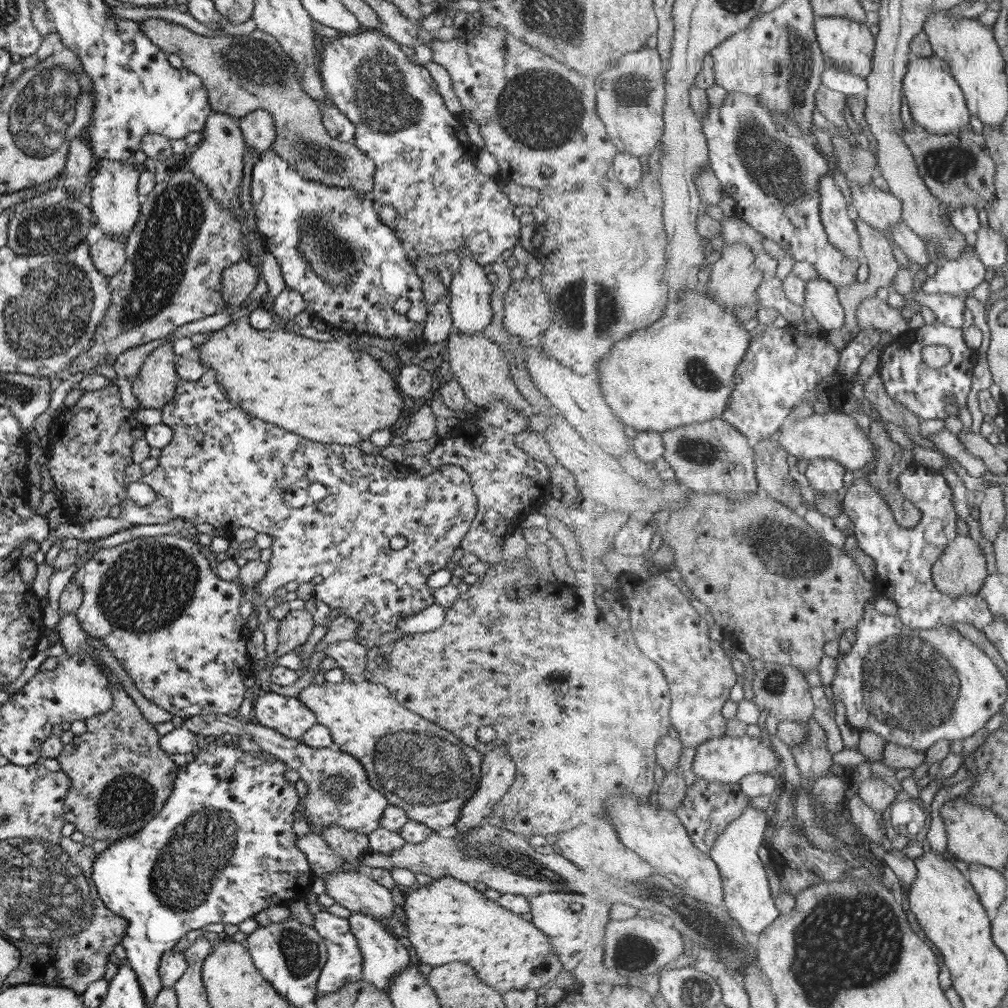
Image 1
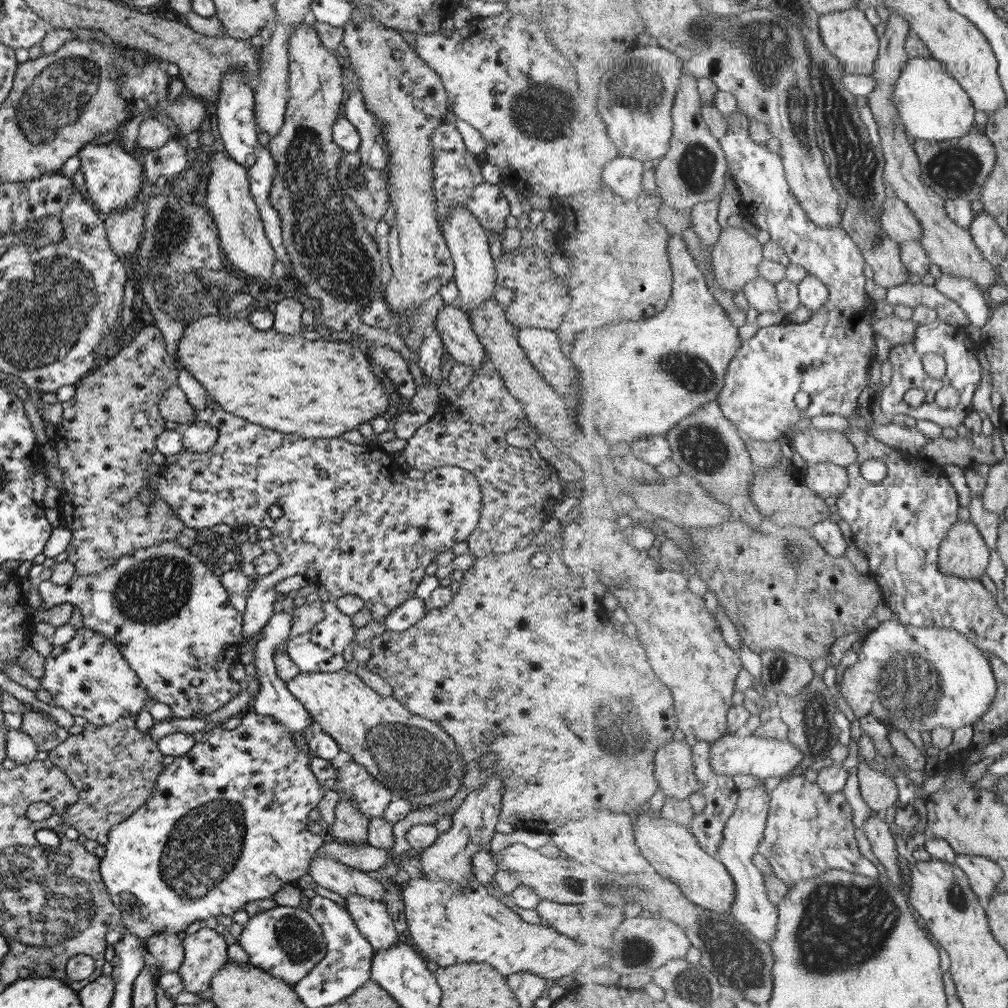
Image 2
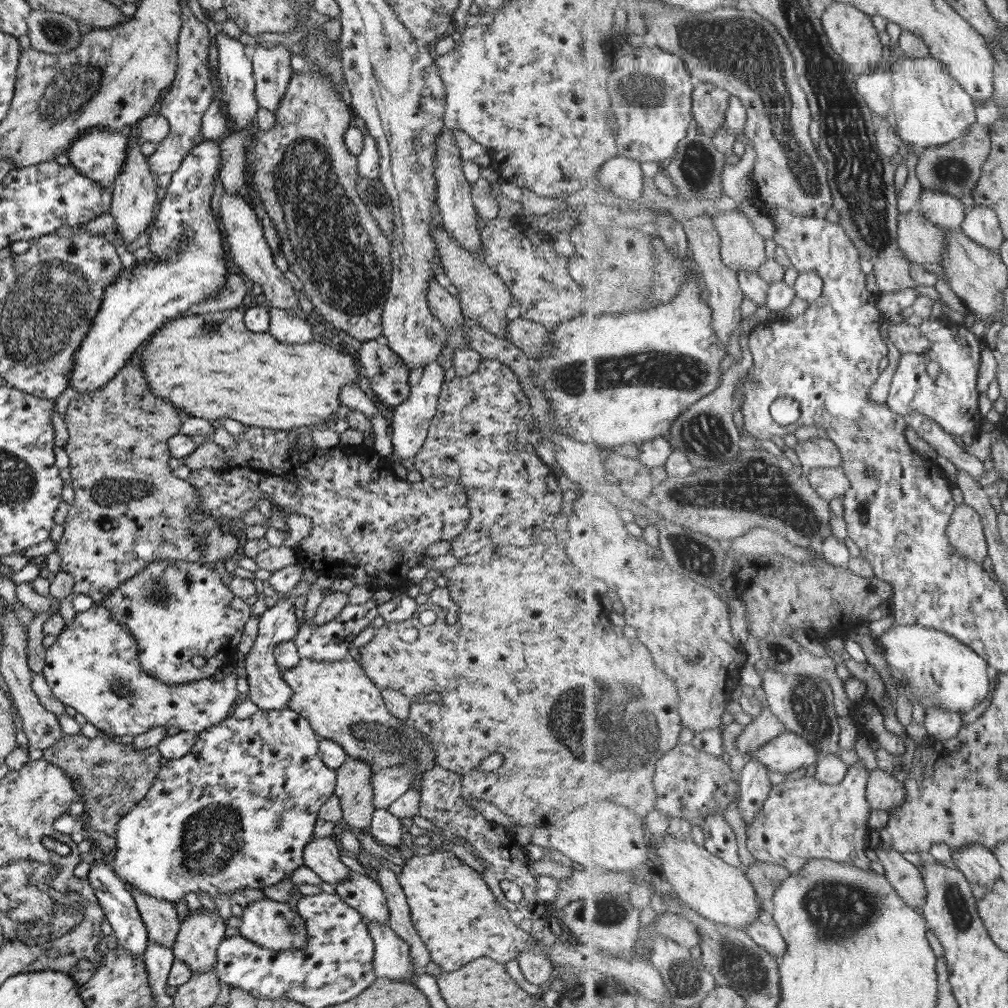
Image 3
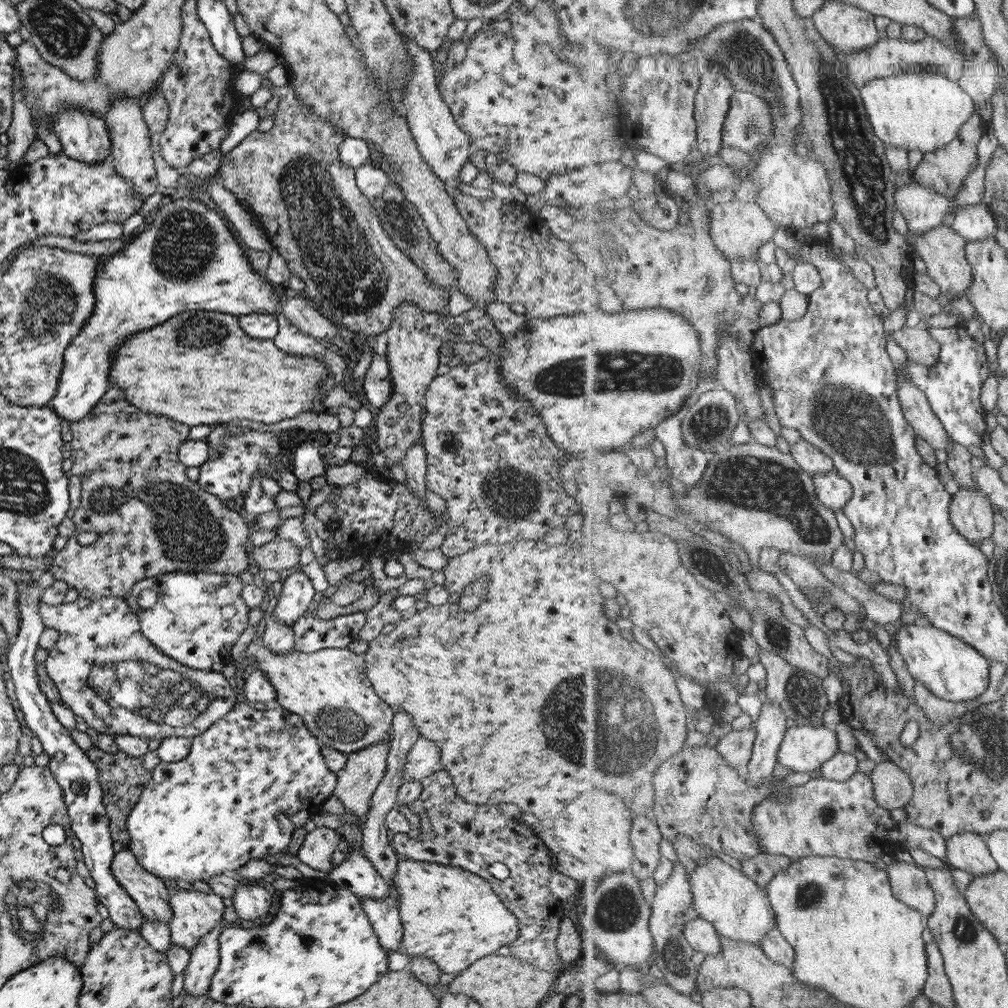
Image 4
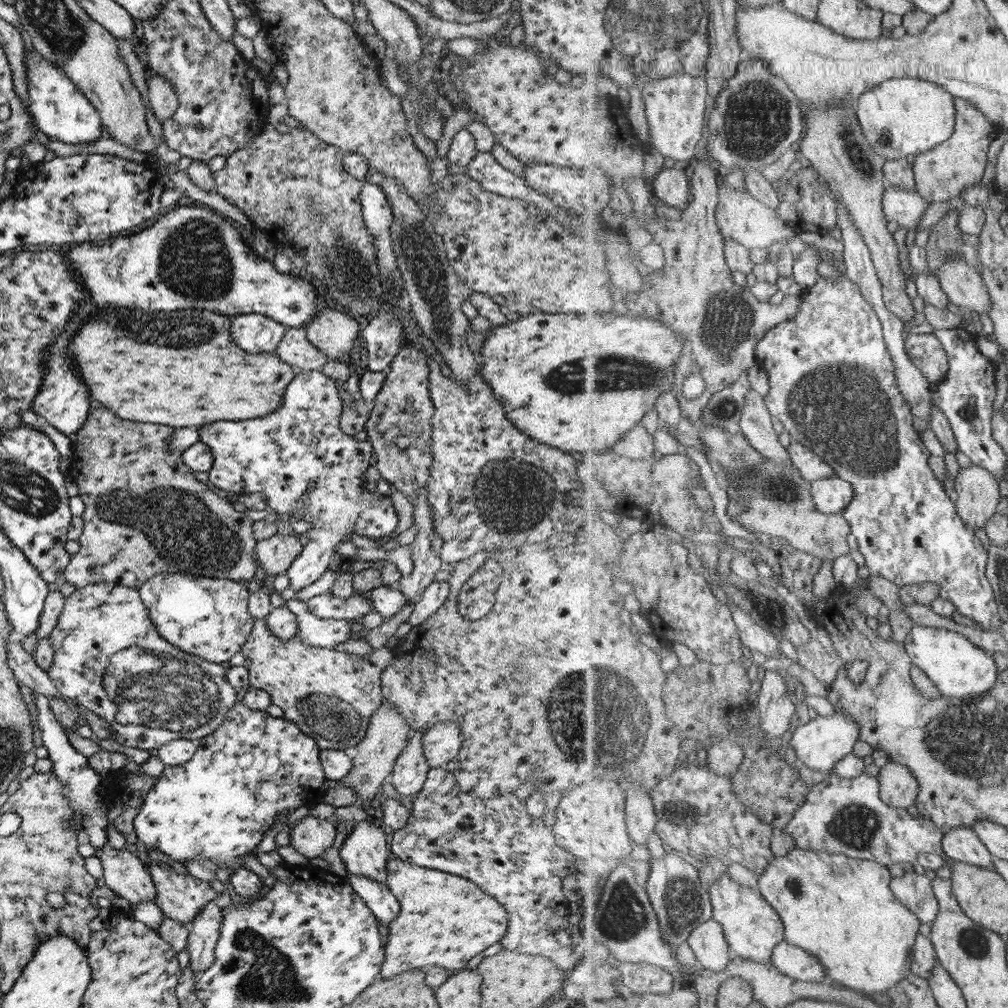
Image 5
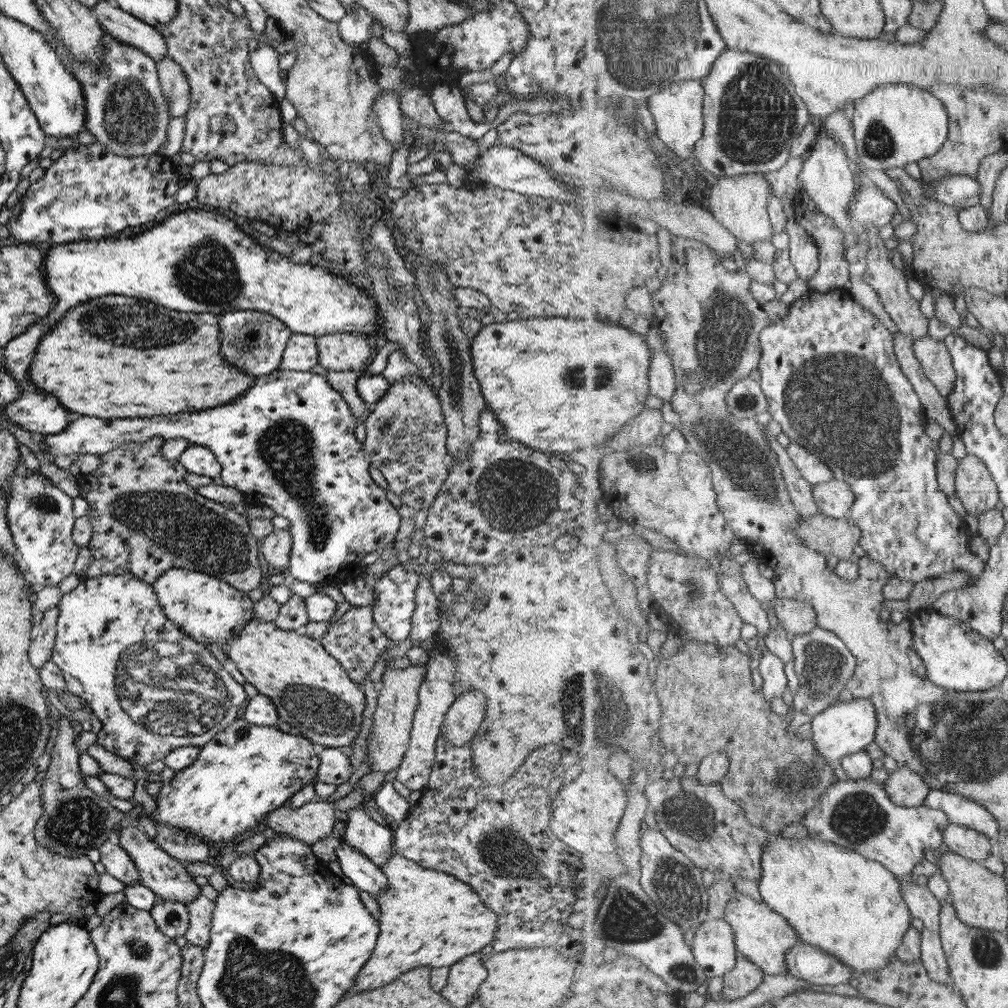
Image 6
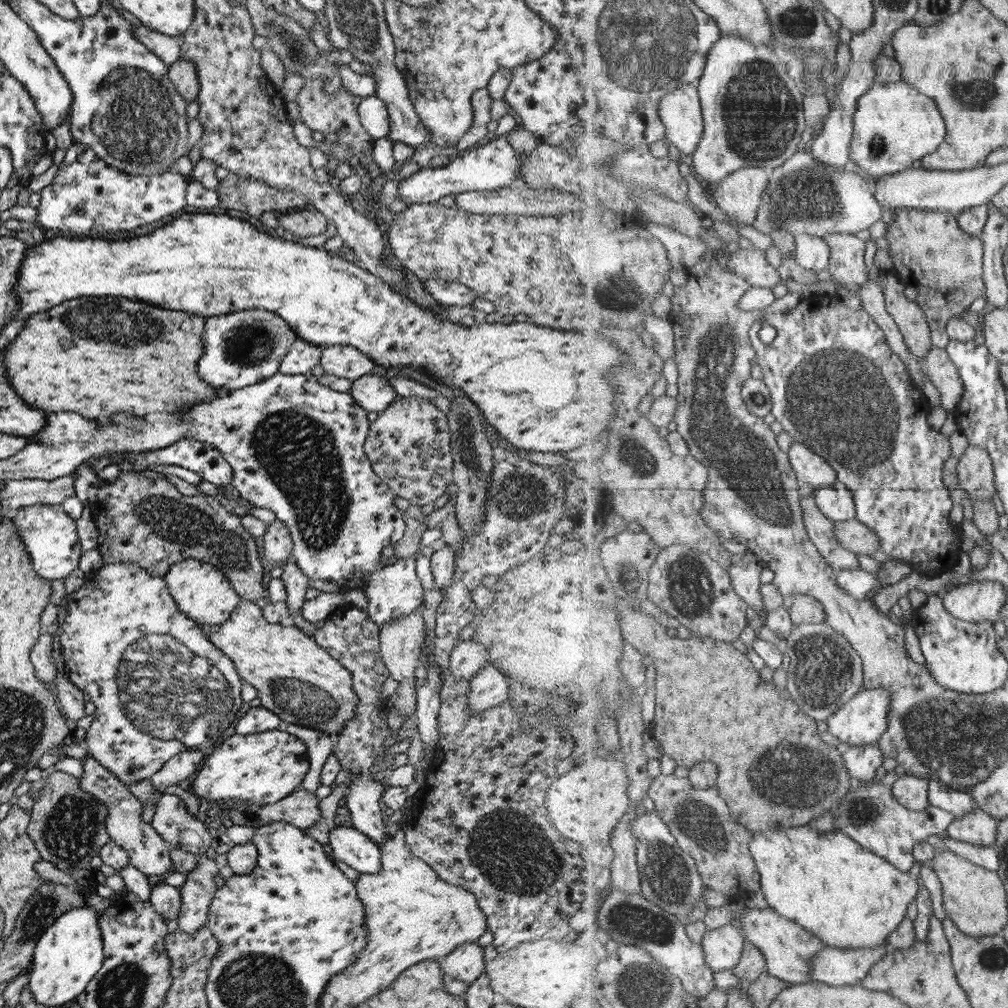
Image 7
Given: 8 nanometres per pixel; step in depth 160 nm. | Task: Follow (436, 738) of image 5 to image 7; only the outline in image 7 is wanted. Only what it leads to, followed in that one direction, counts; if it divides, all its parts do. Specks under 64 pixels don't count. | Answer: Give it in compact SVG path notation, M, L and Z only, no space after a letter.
M491 664L481 668L469 682L467 700L470 713L492 709L510 695L508 678L497 672L497 668Z

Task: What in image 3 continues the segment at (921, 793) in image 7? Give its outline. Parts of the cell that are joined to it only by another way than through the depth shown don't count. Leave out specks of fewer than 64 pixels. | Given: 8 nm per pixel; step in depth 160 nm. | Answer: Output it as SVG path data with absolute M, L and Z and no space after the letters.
M878 768L870 771L868 801L873 809L889 810L905 800L905 788L892 773Z

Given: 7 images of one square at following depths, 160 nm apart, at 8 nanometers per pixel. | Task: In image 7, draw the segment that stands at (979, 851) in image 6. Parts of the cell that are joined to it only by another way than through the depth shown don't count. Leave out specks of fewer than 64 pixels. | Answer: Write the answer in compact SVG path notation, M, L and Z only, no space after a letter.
M973 807L949 825L947 837L961 839L975 846L994 846L998 839L998 825L993 815L981 807Z

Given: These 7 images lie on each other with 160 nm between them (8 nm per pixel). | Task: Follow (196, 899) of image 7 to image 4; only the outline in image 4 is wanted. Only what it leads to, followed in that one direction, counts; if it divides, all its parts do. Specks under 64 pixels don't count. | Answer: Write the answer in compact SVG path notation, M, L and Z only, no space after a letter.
M223 919L206 932L195 947L191 948L187 966L183 972L183 991L193 996L208 993L208 986L218 965L218 936L228 926Z

